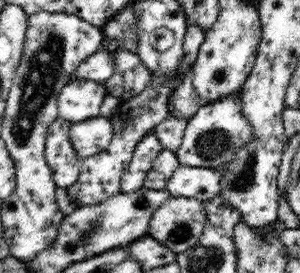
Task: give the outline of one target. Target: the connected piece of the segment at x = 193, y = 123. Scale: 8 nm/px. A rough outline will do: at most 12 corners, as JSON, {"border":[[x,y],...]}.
{"border":[[240,94],[198,108],[175,154],[184,165],[228,164],[252,129]]}

